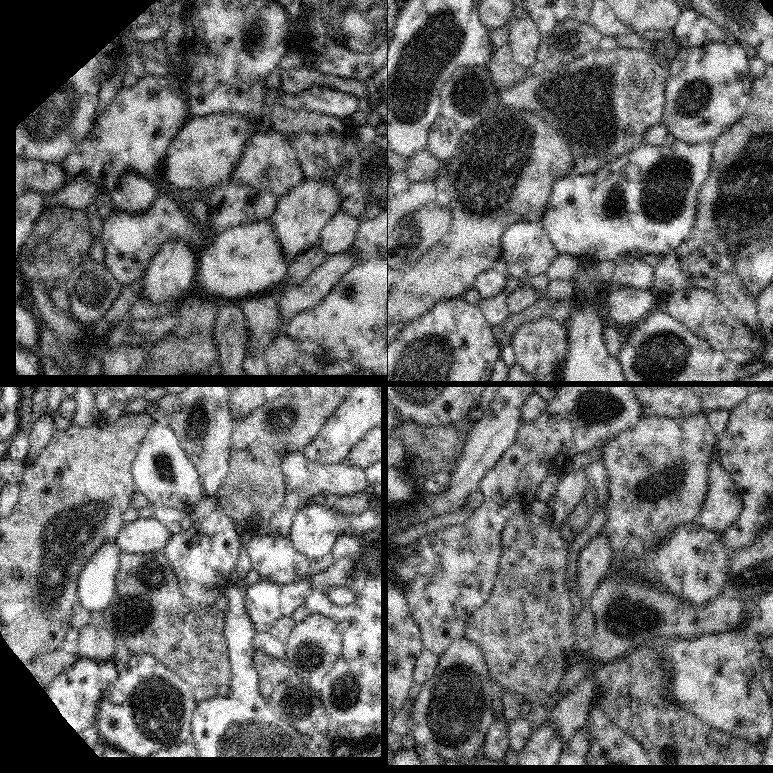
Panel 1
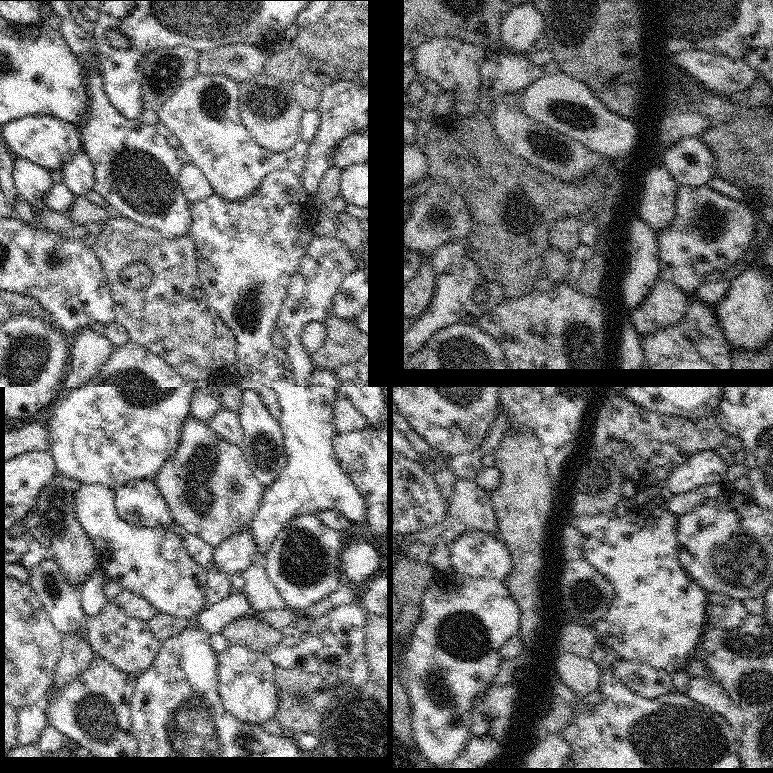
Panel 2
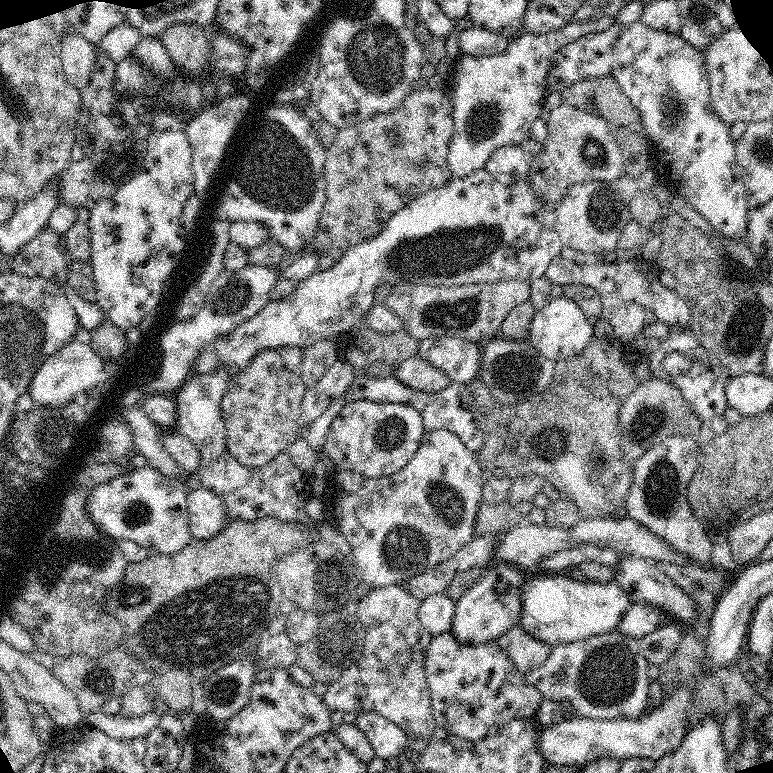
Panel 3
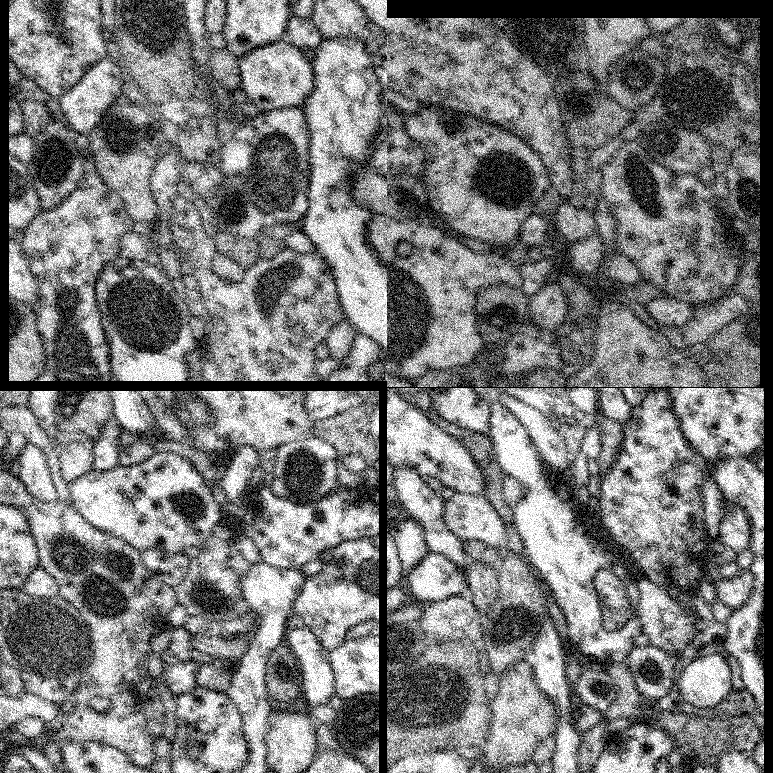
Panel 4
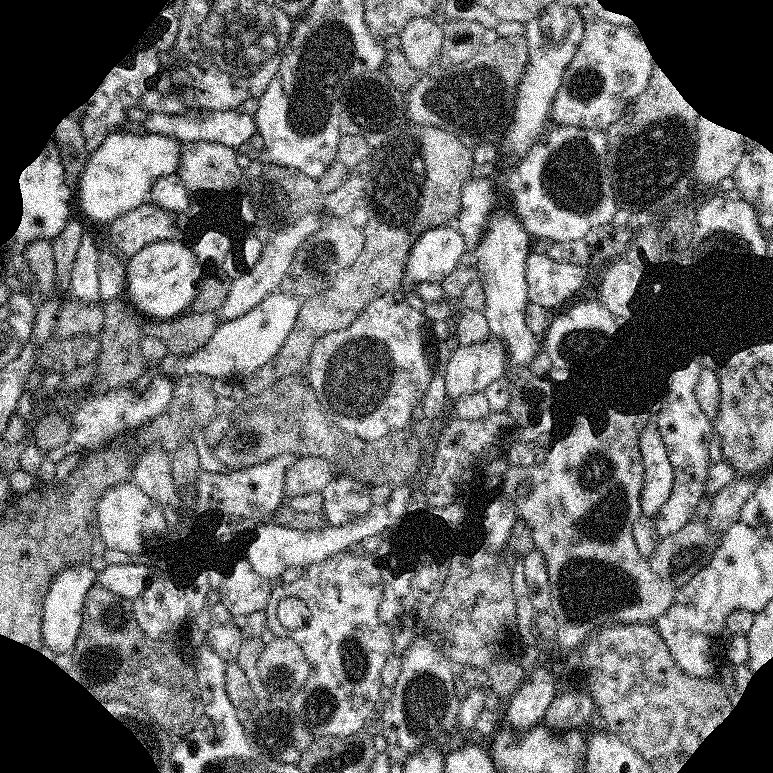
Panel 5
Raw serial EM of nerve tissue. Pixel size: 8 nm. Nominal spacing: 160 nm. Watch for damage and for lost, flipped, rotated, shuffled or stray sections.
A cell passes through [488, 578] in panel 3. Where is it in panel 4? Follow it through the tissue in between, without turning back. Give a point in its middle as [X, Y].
[278, 77]

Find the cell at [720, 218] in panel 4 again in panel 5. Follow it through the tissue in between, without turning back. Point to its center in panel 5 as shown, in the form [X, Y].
[347, 643]

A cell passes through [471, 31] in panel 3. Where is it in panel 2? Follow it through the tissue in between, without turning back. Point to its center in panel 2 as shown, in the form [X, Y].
[79, 175]

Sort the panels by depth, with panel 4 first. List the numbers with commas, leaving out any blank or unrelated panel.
4, 5, 1, 2, 3

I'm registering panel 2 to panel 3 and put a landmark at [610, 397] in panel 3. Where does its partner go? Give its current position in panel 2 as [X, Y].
[486, 142]

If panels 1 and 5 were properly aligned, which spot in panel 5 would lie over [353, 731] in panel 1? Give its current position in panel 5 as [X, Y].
[332, 755]

